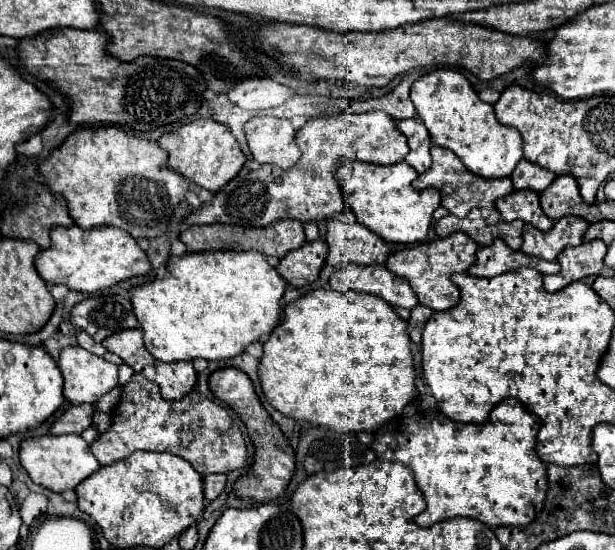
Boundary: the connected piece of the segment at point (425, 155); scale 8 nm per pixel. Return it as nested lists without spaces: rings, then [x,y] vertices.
[[[414,117],[414,119],[404,119],[404,121],[396,121],[396,127],[406,135],[408,139],[408,147],[410,147],[410,153],[406,155],[406,163],[410,167],[414,167],[418,173],[424,173],[430,165],[432,165],[432,159],[430,159],[430,147],[432,147],[432,141],[430,141],[430,135],[428,135],[428,129],[424,127],[424,123]]]

